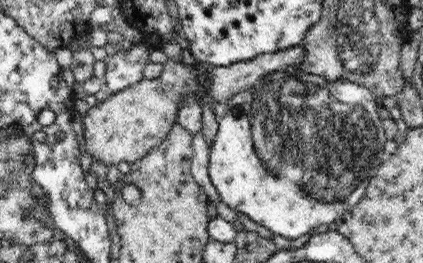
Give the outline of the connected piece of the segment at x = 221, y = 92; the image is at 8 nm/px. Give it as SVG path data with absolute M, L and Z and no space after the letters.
M302 43L297 44L289 49L284 49L273 53L264 53L254 57L250 60L240 61L236 64L231 64L227 67L211 68L214 76L212 76L212 86L204 90L203 96L198 98L198 102L202 107L202 132L205 141L208 145L214 142L218 130L218 121L214 115L213 108L219 102L226 102L228 98L234 96L236 93L245 91L257 85L265 75L271 73L284 72L289 65L300 64L304 57L304 50L302 50Z

